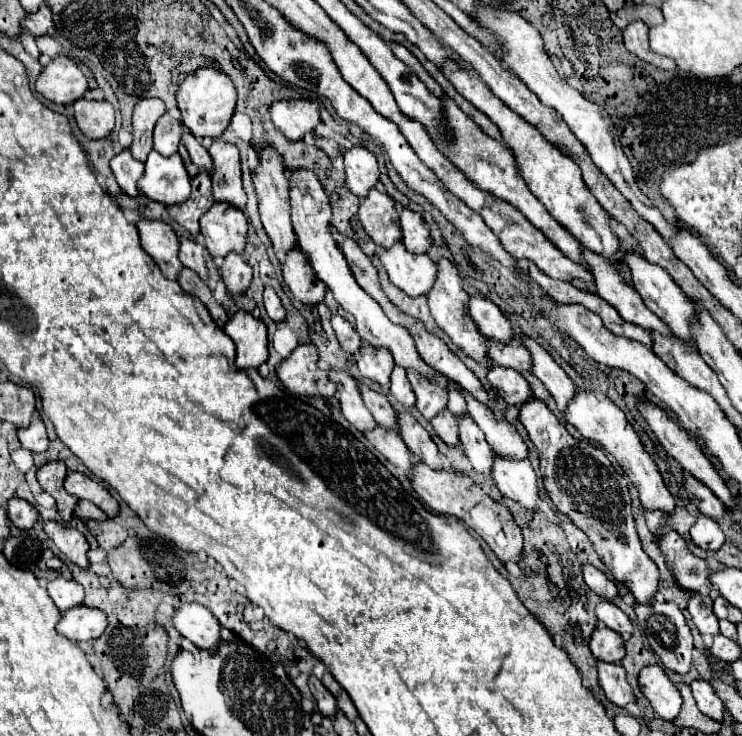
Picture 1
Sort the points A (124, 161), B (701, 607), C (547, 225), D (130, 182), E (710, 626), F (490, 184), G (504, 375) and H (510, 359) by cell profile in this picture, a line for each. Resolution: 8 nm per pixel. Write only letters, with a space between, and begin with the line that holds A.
A D
B E
C F
G
H

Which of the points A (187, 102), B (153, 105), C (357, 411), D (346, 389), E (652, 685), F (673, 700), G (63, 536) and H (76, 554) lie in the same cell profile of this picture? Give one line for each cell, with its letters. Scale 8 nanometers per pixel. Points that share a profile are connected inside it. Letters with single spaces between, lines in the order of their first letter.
A
B
C D
E F
G H

